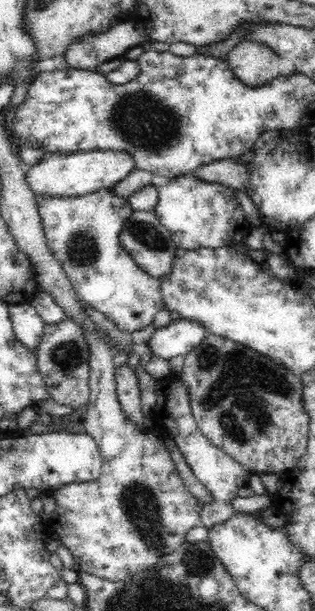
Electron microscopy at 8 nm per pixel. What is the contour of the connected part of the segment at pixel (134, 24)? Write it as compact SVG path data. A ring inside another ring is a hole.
M132 19L98 36L82 37L82 40L72 42L63 56L66 57L69 69L94 71L103 62L138 47L140 42L149 44L152 40L146 35L144 23Z

